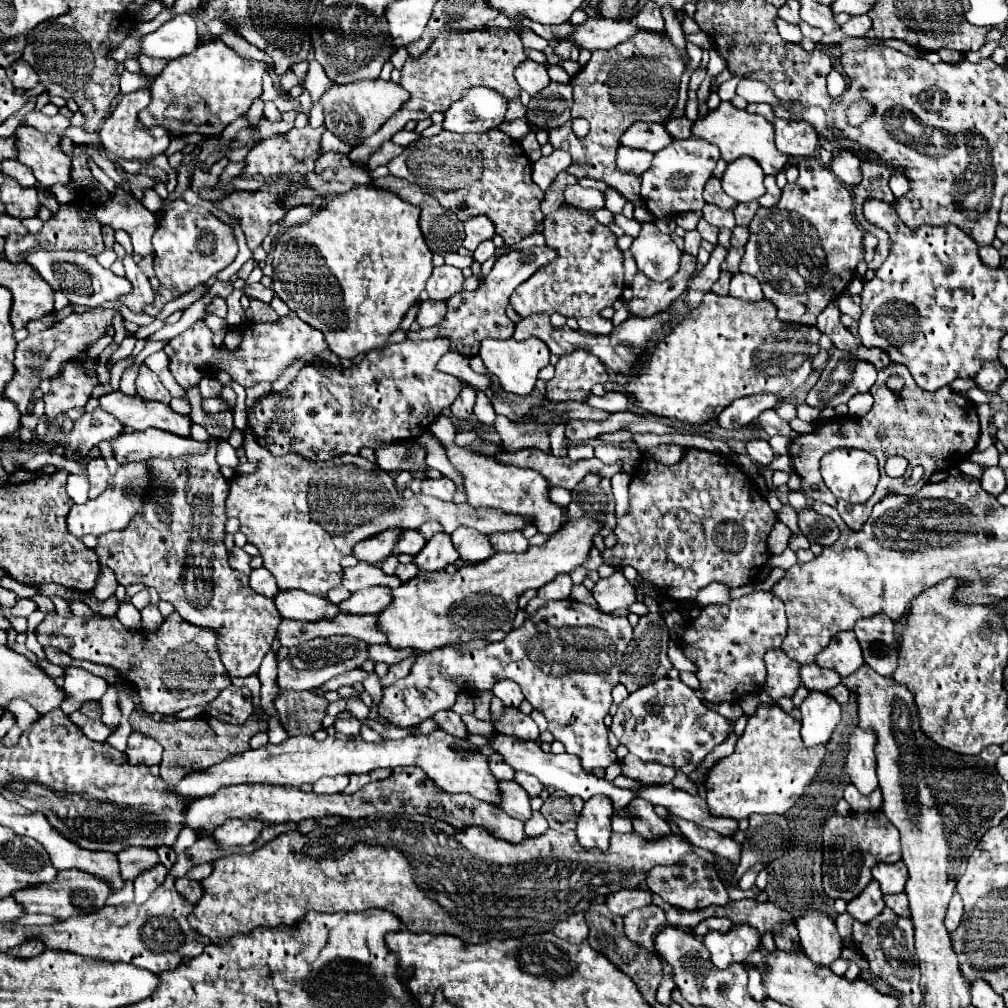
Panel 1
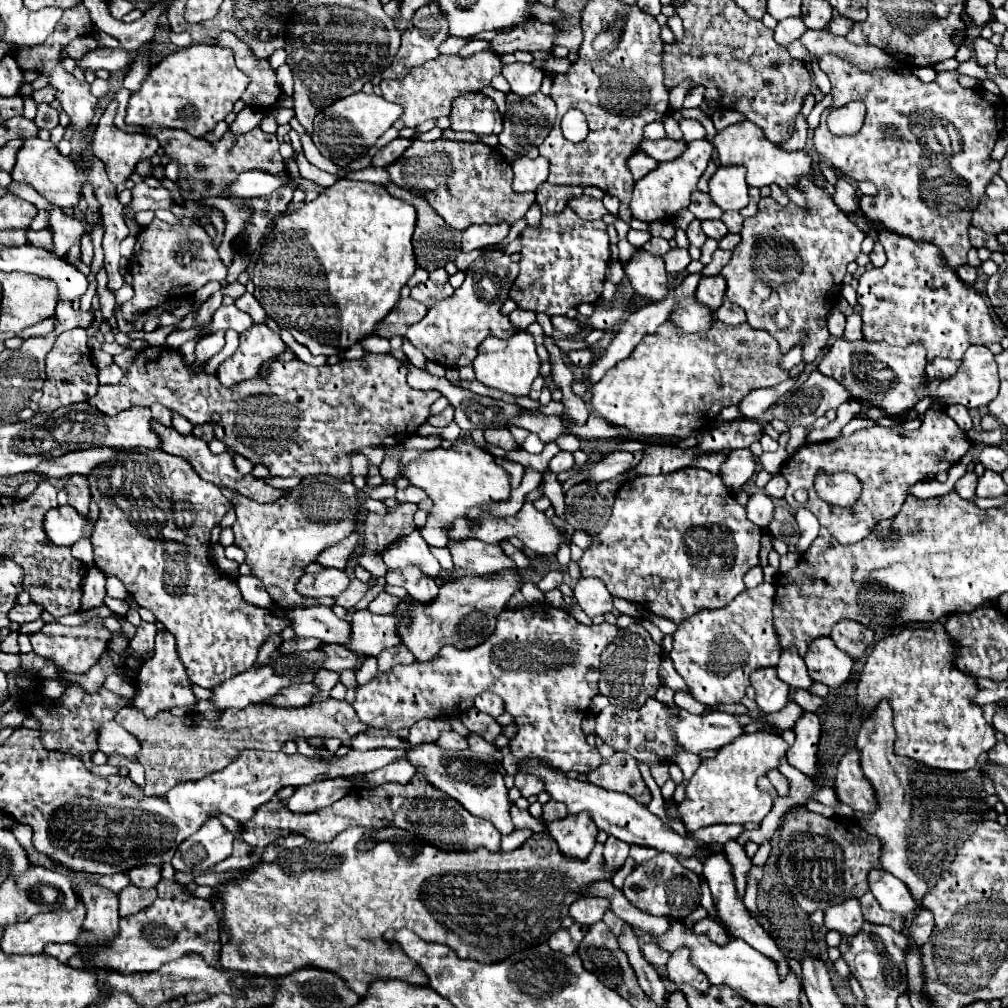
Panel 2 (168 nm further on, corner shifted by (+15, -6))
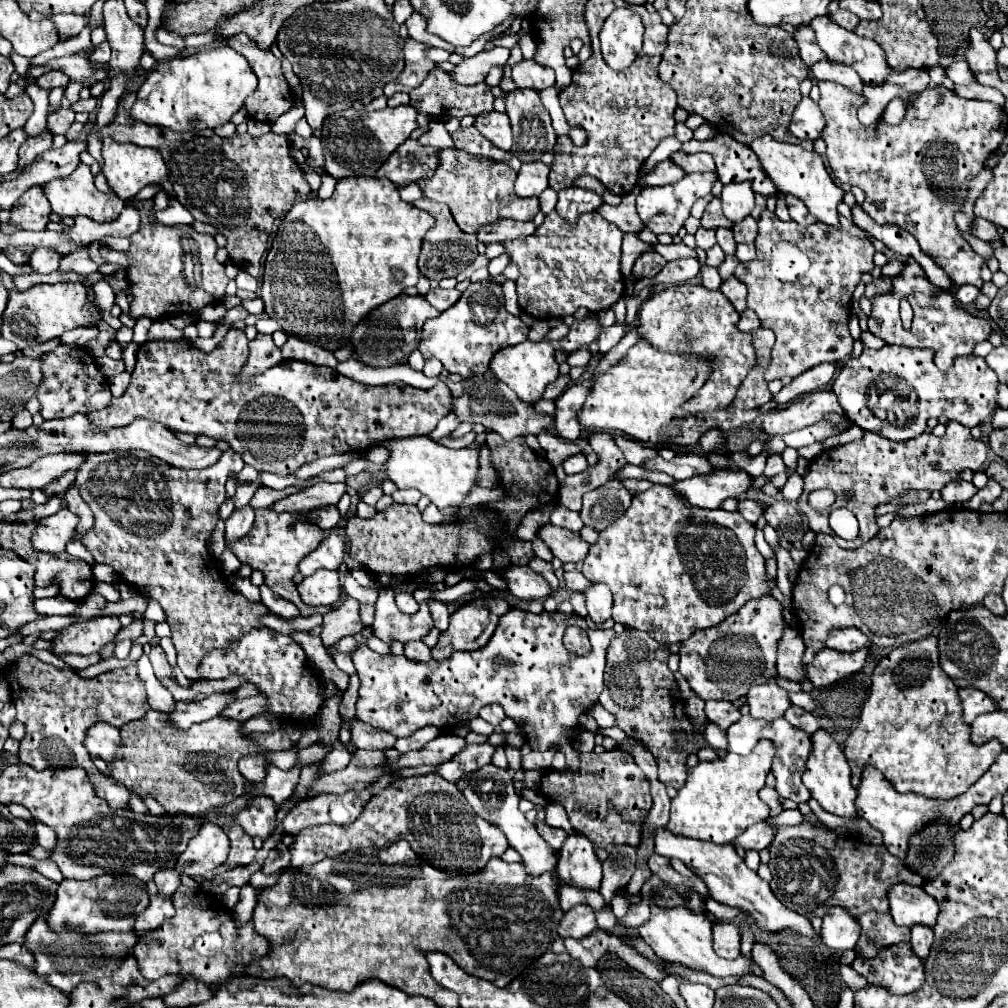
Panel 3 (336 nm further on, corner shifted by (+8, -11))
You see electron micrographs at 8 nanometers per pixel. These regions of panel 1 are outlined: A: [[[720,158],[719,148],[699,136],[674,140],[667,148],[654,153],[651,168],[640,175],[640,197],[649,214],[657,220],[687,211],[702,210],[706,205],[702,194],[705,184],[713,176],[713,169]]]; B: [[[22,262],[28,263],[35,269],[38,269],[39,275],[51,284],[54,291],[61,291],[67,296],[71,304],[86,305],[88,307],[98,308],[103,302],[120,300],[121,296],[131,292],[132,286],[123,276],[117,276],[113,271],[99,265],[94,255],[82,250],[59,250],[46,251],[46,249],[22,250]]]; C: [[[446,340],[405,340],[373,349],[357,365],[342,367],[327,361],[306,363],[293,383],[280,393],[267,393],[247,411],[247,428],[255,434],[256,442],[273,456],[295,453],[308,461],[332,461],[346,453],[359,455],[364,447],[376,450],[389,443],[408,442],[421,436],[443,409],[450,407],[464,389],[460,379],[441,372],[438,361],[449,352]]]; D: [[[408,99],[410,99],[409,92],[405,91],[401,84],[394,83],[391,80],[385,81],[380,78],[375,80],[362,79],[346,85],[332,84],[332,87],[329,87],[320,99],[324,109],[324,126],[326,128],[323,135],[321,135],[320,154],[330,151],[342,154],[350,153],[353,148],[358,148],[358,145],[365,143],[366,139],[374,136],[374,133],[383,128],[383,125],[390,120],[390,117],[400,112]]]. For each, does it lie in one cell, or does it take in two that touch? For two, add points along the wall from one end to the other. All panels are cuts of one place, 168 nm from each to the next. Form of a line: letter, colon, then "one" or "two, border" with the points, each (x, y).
A: one
B: one
C: one
D: two, border (326, 129), (340, 138), (353, 147)

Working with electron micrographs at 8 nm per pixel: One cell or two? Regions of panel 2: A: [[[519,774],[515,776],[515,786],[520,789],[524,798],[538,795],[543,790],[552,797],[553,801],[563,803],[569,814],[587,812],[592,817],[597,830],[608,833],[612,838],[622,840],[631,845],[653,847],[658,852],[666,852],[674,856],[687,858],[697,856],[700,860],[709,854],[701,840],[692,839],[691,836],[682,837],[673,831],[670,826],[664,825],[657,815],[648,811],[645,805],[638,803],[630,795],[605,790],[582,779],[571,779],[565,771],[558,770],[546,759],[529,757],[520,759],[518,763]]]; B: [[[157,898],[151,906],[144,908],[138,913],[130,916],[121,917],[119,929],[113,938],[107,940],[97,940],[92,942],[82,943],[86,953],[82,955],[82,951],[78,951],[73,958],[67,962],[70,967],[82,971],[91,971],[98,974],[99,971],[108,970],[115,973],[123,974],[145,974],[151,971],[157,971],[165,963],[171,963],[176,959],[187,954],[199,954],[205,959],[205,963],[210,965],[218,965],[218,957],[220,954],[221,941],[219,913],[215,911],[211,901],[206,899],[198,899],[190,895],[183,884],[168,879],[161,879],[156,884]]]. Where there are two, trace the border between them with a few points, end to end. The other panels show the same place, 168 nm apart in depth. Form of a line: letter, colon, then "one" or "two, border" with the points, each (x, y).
A: two, border (519, 774), (533, 774), (542, 783), (543, 789)
B: one

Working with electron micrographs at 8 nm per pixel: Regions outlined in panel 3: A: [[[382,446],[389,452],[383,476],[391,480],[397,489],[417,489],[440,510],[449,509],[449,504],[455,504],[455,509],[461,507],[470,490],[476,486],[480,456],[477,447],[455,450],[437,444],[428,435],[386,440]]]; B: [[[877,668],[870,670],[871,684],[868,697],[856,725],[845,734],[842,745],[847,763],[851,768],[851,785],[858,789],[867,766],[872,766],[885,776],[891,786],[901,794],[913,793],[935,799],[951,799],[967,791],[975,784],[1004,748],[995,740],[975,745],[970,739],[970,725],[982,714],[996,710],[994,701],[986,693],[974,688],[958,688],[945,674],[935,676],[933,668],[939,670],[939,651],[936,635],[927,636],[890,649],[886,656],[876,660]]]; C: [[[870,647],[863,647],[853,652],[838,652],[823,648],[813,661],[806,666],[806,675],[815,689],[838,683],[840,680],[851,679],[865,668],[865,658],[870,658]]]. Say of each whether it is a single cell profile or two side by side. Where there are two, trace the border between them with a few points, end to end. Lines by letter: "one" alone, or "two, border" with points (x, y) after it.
A: one
B: two, border (958, 688), (957, 694), (961, 706), (961, 718), (969, 725)
C: one

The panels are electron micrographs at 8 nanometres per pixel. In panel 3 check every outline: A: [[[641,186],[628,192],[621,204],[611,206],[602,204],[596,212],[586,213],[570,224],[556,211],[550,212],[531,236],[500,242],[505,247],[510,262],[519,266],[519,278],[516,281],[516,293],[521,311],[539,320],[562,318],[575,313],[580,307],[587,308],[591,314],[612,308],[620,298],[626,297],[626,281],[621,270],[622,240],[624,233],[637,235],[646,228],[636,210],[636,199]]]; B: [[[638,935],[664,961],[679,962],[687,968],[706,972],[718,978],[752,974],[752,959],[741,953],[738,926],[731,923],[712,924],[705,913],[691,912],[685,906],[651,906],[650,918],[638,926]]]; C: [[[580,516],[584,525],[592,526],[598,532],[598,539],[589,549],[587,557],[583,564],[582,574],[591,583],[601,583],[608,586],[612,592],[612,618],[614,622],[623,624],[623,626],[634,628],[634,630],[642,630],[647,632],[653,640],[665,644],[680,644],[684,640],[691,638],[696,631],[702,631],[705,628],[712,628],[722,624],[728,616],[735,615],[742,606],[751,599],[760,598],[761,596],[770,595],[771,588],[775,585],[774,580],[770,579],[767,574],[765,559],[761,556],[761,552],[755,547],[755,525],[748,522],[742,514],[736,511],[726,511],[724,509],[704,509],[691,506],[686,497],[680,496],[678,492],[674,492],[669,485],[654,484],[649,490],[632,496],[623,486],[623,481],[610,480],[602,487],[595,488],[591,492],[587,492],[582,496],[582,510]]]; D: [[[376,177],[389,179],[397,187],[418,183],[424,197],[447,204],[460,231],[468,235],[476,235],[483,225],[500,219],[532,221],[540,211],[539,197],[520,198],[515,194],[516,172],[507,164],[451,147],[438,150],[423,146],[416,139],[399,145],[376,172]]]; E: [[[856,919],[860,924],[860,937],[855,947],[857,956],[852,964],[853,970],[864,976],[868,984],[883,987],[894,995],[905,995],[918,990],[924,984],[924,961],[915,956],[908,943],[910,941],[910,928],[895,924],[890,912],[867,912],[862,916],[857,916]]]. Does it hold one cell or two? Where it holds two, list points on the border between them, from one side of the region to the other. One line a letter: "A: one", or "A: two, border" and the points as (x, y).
A: two, border (597, 211), (605, 219), (611, 221), (620, 231), (624, 232)
B: two, border (712, 924), (712, 948), (721, 957), (734, 958), (739, 954), (741, 955)
C: two, border (632, 496), (627, 509), (598, 533)
D: two, border (440, 150), (437, 167), (429, 178), (422, 179), (418, 183)
E: two, border (907, 943), (903, 941), (884, 947), (872, 958), (864, 958), (859, 954), (857, 955)

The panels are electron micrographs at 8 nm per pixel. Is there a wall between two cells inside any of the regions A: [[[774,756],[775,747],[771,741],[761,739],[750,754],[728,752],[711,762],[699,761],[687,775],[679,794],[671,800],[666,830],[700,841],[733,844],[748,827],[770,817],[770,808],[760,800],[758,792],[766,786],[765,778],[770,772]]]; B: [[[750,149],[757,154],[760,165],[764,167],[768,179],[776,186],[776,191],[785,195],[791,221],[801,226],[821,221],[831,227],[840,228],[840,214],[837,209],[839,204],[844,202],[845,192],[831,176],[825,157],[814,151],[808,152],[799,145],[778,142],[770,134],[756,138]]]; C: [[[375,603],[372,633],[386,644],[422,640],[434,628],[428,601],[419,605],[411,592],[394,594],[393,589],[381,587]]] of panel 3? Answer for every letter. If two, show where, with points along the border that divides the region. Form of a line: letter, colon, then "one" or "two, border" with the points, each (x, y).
A: one
B: two, border (785, 195), (791, 194), (798, 197), (818, 220)
C: two, border (395, 595), (395, 604), (404, 612), (412, 613), (420, 605)

